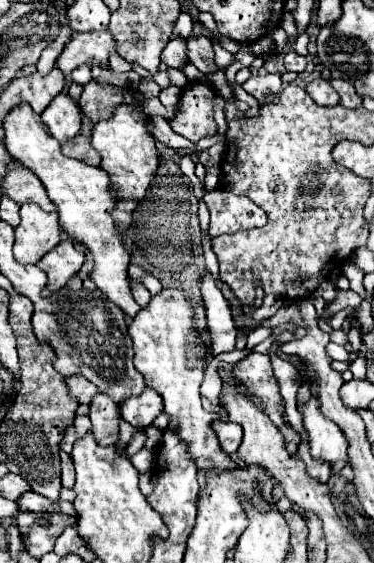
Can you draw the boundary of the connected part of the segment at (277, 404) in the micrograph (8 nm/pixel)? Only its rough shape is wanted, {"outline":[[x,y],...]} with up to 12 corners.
{"outline":[[251,351],[235,381],[283,433],[289,455],[301,437],[283,421],[283,397],[269,355]]}

